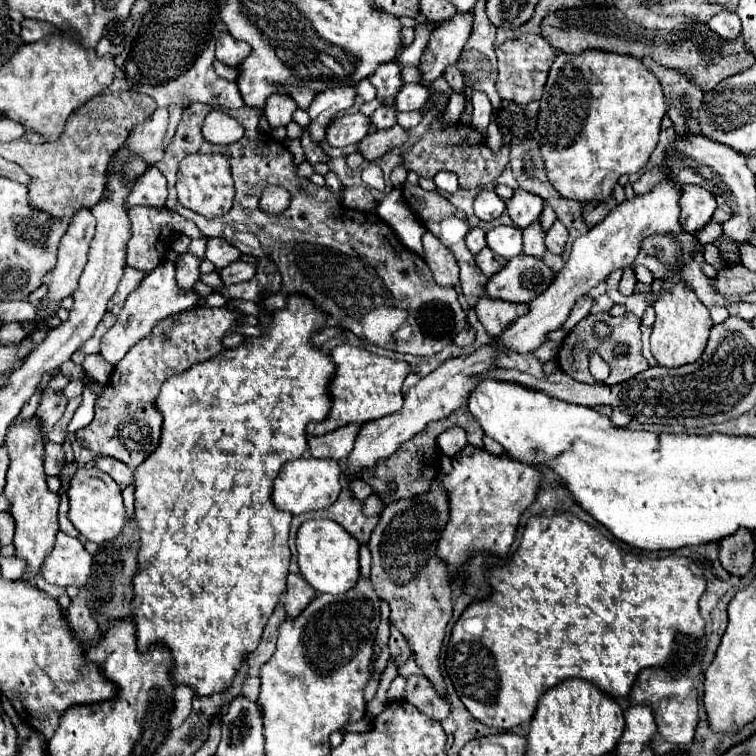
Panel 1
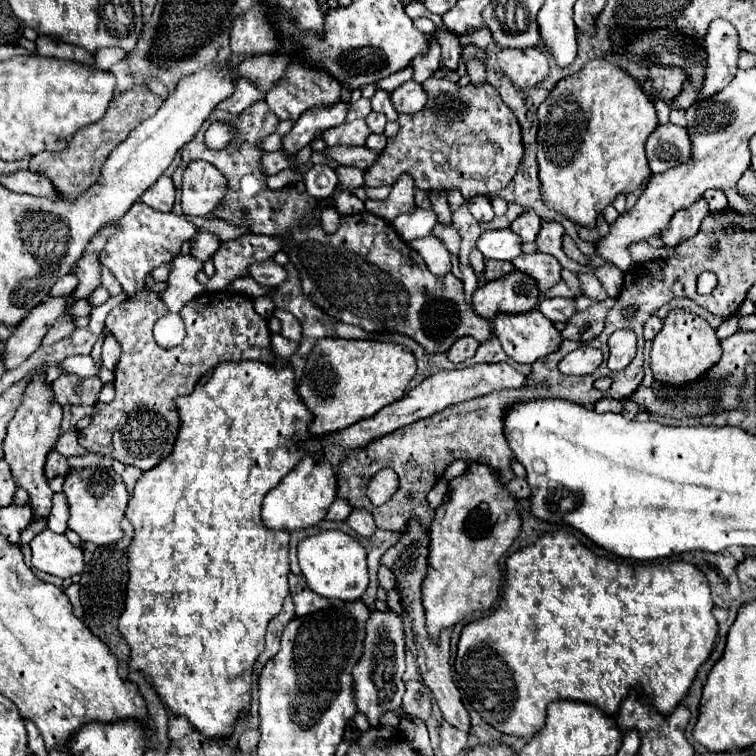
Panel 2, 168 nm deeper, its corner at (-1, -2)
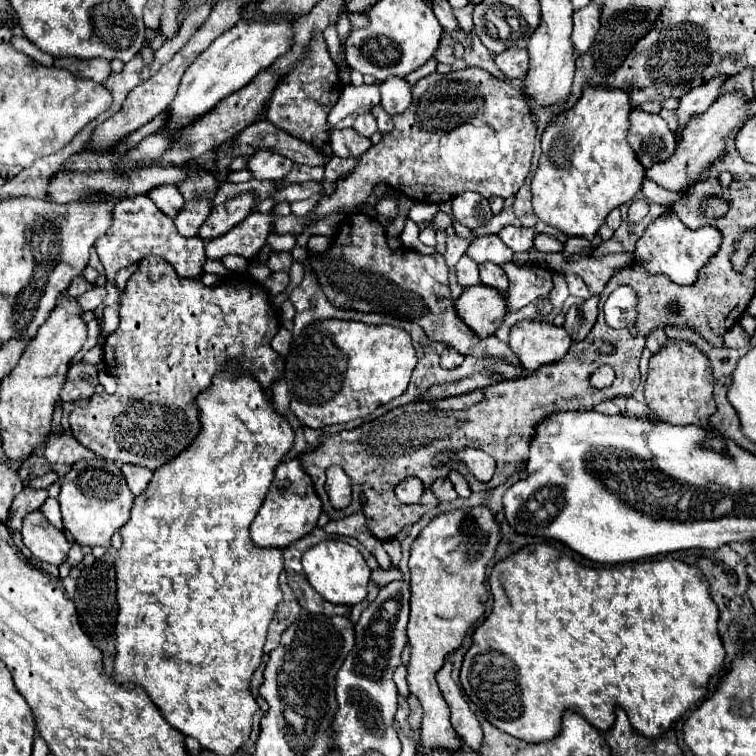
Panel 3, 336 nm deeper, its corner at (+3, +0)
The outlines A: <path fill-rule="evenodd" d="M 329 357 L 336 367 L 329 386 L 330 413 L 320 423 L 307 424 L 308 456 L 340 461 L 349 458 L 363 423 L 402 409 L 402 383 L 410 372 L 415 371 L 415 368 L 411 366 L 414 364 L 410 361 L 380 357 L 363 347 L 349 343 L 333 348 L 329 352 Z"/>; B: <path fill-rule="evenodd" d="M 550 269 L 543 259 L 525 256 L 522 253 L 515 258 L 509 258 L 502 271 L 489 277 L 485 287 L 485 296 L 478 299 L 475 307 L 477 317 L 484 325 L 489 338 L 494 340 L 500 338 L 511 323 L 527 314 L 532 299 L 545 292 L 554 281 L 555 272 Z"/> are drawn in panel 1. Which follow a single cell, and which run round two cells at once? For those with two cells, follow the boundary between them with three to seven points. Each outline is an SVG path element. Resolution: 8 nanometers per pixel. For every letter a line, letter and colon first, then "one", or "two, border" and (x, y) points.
A: two, border (362, 423), (352, 422), (330, 432), (308, 438)
B: two, border (485, 296), (507, 301), (528, 304)

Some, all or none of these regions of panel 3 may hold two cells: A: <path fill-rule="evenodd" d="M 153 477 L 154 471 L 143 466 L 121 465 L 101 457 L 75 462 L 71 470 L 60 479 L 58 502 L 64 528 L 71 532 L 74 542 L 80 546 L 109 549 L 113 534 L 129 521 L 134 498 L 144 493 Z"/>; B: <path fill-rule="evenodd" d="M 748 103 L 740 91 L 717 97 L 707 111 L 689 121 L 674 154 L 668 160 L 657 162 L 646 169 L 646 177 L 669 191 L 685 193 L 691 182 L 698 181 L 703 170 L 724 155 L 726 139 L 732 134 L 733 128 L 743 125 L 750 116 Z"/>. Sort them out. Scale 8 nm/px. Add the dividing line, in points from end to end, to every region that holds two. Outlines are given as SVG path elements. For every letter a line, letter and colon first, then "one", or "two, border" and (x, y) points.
A: two, border (121, 465), (120, 469), (125, 481), (135, 497)
B: one

